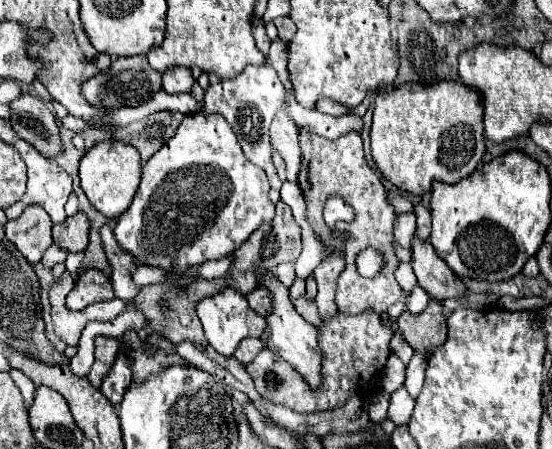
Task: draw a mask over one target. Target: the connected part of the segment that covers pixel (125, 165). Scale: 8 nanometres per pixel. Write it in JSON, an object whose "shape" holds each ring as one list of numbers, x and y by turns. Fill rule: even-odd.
{"shape":[[107,139,95,143,79,163,79,177,81,177,81,187,93,207,103,213,109,219,117,219,121,213,125,213,131,205,131,199,137,191,139,179,141,179,141,157,137,149,131,145,117,141,117,139]]}

